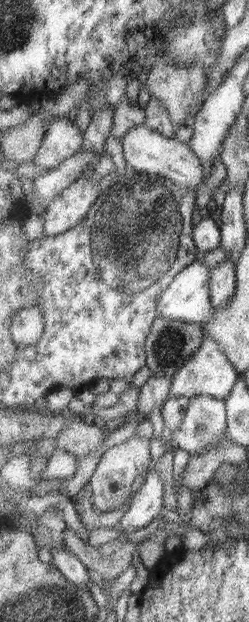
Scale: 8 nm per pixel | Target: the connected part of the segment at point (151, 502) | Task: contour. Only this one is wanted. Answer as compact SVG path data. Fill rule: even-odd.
M157 471L147 472L144 484L132 498L130 508L124 512L115 526L123 533L132 534L137 529L146 528L154 518L160 516L164 508L164 482Z

